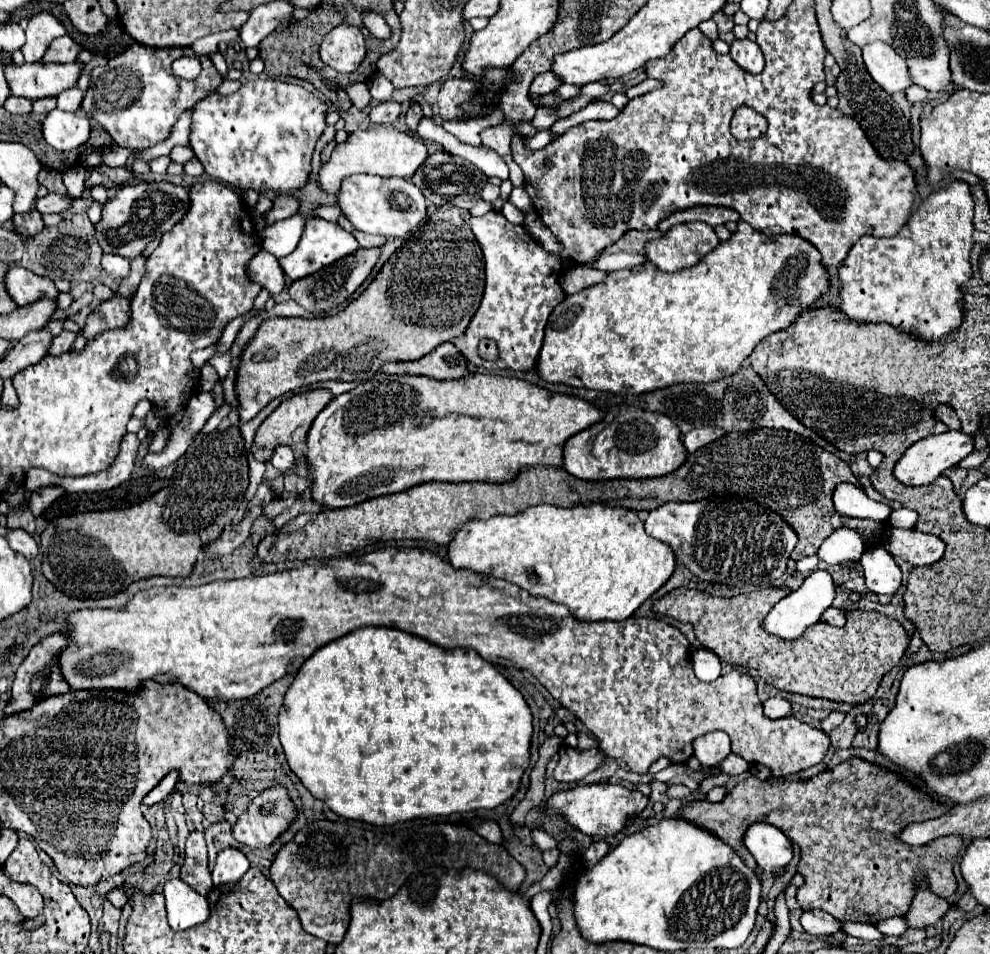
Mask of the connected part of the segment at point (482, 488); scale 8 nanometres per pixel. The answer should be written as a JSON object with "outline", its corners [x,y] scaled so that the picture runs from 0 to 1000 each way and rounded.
{"outline":[[[764,450],[756,454],[735,454],[723,464],[717,464],[715,469],[709,469],[703,475],[697,475],[695,481],[687,492],[673,500],[661,500],[661,502],[626,502],[626,504],[586,504],[584,500],[576,498],[568,490],[535,490],[527,492],[519,504],[513,504],[509,508],[499,508],[499,506],[428,506],[414,510],[406,517],[398,519],[386,519],[378,523],[370,523],[364,529],[347,531],[347,534],[333,534],[325,538],[311,538],[311,540],[301,540],[295,546],[291,546],[285,555],[281,555],[275,561],[269,561],[263,571],[261,571],[261,584],[267,590],[281,590],[281,588],[311,588],[311,586],[337,586],[352,582],[356,578],[366,575],[366,569],[378,571],[384,567],[396,567],[396,565],[422,565],[422,567],[434,567],[440,571],[453,571],[459,561],[467,555],[469,548],[477,544],[493,544],[499,540],[523,540],[529,534],[537,529],[562,529],[562,531],[582,531],[582,529],[596,529],[596,527],[608,527],[608,529],[618,529],[618,531],[632,531],[638,536],[659,536],[675,525],[707,525],[715,523],[719,519],[747,519],[754,523],[762,523],[770,529],[782,531],[782,536],[802,555],[806,561],[806,569],[800,578],[802,588],[824,582],[826,573],[830,567],[844,557],[846,552],[859,552],[867,555],[867,559],[873,563],[873,567],[883,573],[889,571],[891,565],[895,563],[897,550],[887,548],[881,544],[863,544],[848,540],[842,529],[840,529],[840,517],[842,510],[851,504],[867,504],[857,485],[851,483],[848,479],[832,473],[830,469],[822,466],[820,462],[788,452],[788,450]]]}

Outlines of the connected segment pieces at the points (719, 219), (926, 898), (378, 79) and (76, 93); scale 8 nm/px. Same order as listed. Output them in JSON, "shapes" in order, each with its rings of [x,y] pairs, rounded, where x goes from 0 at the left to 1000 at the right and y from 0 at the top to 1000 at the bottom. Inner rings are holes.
{"shapes":[[[[699,217],[695,221],[687,221],[683,225],[677,225],[675,230],[671,230],[671,234],[667,234],[667,244],[675,244],[677,238],[687,236],[687,234],[697,234],[697,232],[711,232],[719,238],[723,236],[731,236],[735,232],[745,232],[747,225],[739,219],[733,217]]],[[[929,923],[925,926],[925,938],[913,963],[919,974],[931,974],[952,963],[958,953],[960,953],[960,947],[956,942],[949,942],[941,934],[937,934],[933,923]]],[[[378,77],[376,83],[372,85],[372,91],[374,91],[374,97],[380,106],[392,106],[398,95],[398,89],[386,77]]],[[[73,91],[73,93],[69,93],[69,95],[65,95],[65,97],[59,100],[59,114],[77,118],[77,116],[81,116],[83,104],[85,104],[83,95],[79,91]]]]}

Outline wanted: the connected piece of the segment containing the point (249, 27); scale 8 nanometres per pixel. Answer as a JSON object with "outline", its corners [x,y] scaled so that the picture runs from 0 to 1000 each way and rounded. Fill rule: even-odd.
{"outline":[[[275,1],[253,12],[253,20],[242,28],[242,41],[248,49],[261,49],[267,39],[271,39],[279,28],[295,22],[297,5],[293,1]]]}

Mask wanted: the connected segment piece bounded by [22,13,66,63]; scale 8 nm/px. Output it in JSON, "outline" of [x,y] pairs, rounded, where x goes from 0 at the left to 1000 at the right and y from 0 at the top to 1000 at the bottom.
{"outline":[[[38,14],[32,18],[26,26],[26,47],[22,49],[22,56],[26,60],[26,66],[38,66],[48,47],[57,41],[67,37],[67,30],[63,24],[57,22],[51,14]]]}

